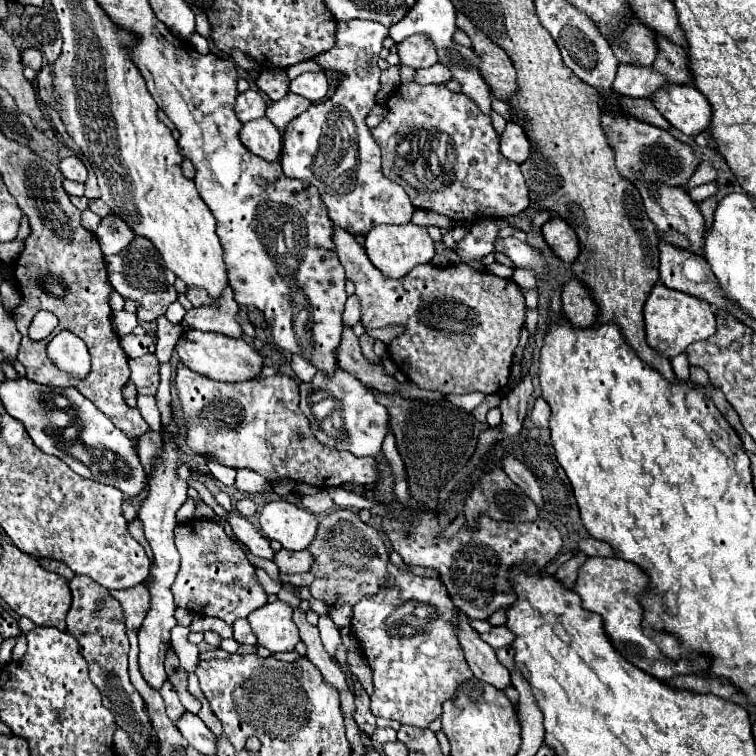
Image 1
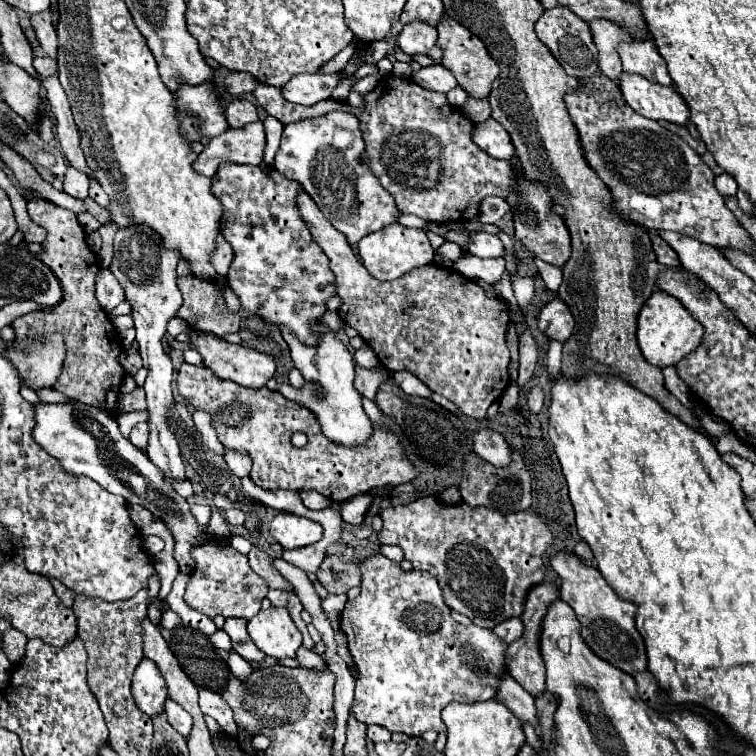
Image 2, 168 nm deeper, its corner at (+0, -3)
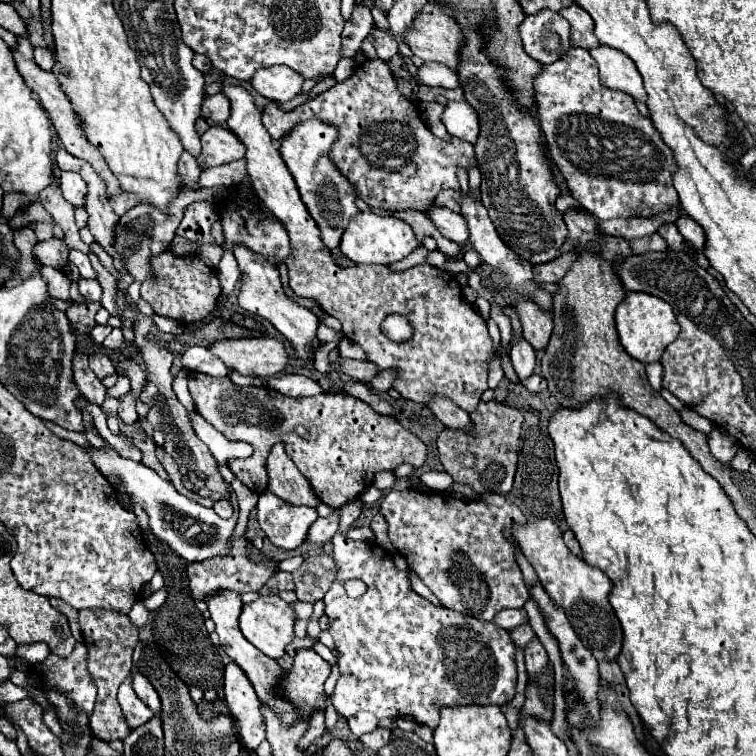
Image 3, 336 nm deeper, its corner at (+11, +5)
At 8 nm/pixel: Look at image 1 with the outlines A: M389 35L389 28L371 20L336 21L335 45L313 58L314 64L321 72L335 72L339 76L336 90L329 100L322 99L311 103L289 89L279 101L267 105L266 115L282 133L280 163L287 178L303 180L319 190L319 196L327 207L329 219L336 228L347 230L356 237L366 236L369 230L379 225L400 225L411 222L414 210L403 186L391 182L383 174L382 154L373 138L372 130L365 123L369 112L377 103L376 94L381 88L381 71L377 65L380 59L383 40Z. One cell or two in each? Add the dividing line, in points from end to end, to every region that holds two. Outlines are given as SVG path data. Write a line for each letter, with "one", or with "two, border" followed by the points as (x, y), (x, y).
A: two, border (312, 103), (299, 113), (284, 128), (282, 133)

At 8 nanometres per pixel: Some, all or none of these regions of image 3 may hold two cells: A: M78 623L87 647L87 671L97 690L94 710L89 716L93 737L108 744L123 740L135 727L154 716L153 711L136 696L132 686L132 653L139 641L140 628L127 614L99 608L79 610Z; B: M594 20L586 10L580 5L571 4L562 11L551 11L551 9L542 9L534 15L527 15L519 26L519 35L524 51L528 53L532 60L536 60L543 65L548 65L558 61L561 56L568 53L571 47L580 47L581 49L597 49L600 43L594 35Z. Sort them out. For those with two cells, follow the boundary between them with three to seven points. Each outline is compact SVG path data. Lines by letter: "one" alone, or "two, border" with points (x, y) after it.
A: two, border (130, 673), (117, 688), (116, 698), (124, 716), (124, 721), (132, 730)
B: two, border (559, 11), (570, 25), (569, 41), (573, 46)

